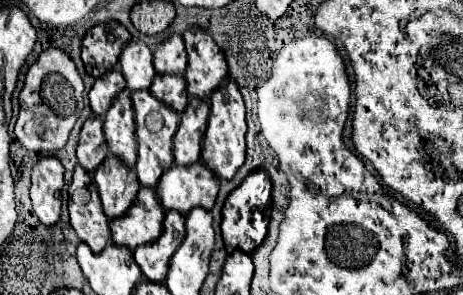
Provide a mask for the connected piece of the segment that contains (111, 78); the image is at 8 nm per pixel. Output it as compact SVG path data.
M111 70L105 76L97 78L89 92L91 110L95 112L95 116L103 116L123 88L125 88L125 78L117 70Z

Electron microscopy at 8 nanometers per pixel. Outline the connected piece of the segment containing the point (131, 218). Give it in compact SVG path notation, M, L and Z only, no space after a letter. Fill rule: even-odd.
M141 188L127 214L109 222L113 244L135 250L137 246L155 242L163 230L163 216L165 210L157 202L155 190Z

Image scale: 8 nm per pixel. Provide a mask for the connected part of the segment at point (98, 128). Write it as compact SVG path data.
M91 118L83 124L81 134L79 134L79 144L77 144L77 158L83 170L93 174L97 166L105 160L109 148L103 136L103 120L101 118Z

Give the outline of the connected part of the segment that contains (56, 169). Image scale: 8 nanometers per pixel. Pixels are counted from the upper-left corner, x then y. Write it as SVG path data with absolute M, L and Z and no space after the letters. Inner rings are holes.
M41 158L33 166L31 202L37 218L45 226L53 226L61 216L61 188L63 188L63 166L57 158Z

